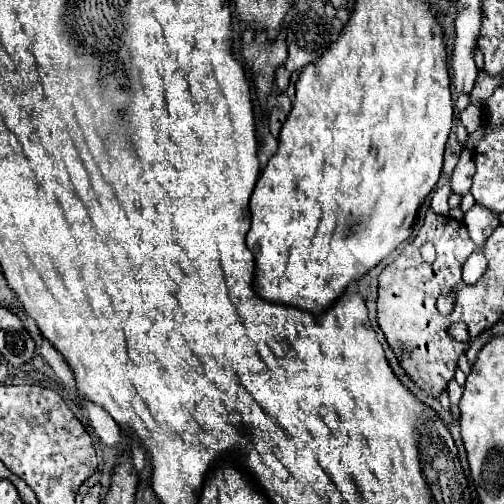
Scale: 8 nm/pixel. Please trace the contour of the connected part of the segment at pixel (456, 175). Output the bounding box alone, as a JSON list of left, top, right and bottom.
[451,148,475,194]

